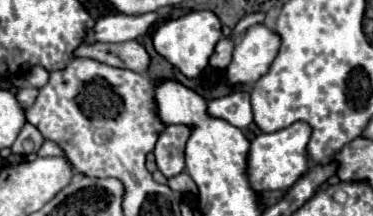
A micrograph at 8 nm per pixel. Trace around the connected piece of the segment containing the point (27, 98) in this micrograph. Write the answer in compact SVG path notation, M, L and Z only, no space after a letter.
M23 87L23 89L19 89L19 93L17 93L17 101L21 103L21 107L29 107L29 105L33 105L33 101L35 101L35 97L37 97L37 89L35 87Z

